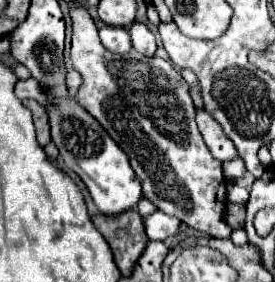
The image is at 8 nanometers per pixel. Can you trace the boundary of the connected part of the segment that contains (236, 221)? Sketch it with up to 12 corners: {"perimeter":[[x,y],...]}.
{"perimeter":[[238,203],[226,207],[226,221],[232,229],[244,225],[246,207]]}

